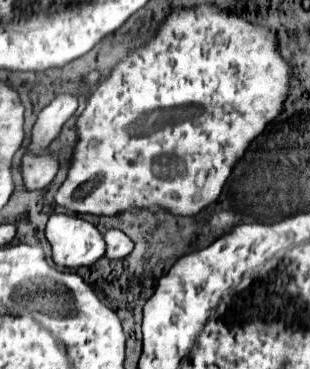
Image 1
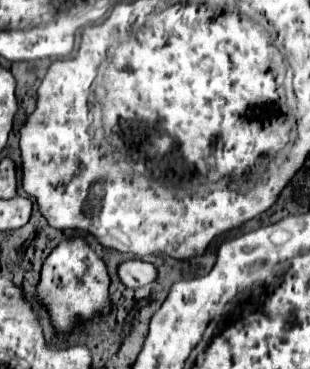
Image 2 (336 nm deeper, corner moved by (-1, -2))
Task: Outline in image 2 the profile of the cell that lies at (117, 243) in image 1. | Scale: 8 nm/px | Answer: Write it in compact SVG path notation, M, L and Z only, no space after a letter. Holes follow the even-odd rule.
M130 258L118 266L118 276L120 276L120 282L124 286L138 288L138 286L154 282L156 266L150 262L144 262L140 258Z

